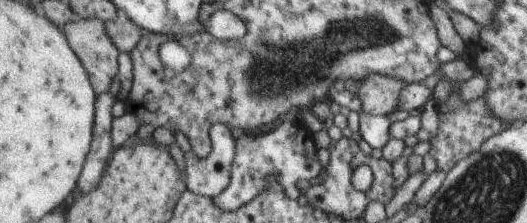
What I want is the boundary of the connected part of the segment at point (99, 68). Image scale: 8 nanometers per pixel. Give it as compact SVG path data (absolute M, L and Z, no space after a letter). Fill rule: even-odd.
M75 17L63 28L71 48L86 66L96 93L106 93L119 74L120 48L98 18Z

